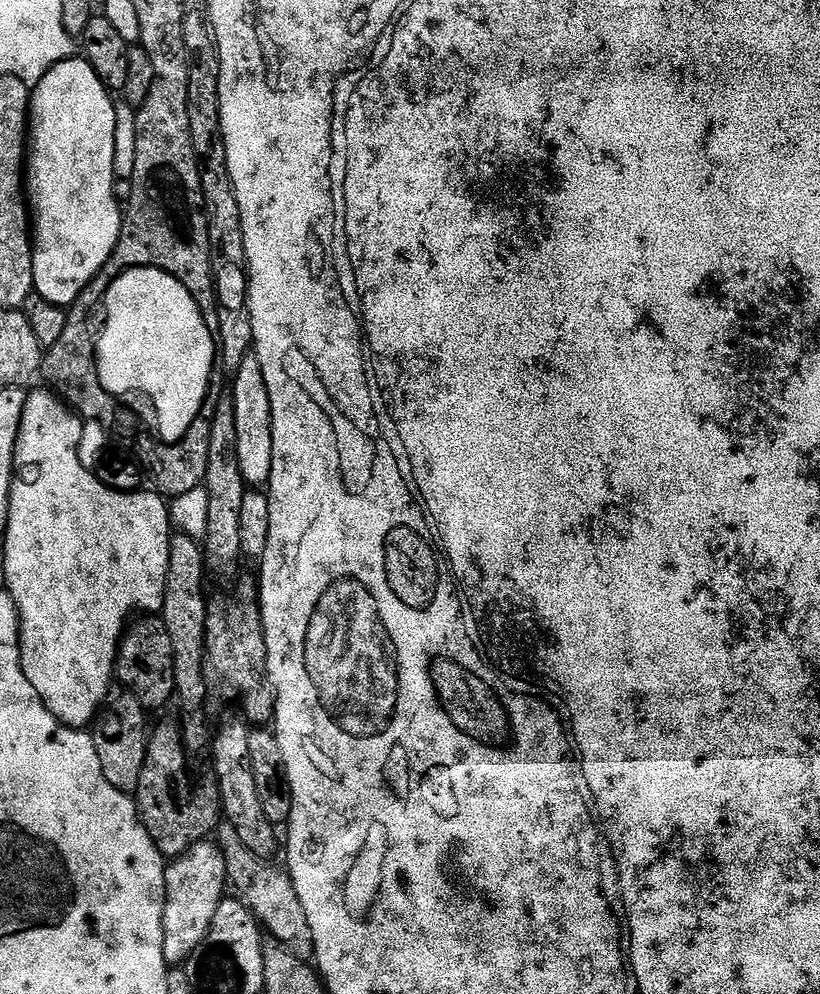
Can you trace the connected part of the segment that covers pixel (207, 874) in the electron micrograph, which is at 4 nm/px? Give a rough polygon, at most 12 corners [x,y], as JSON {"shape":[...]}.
{"shape":[[215,843],[175,857],[164,877],[162,954],[189,960],[226,896]]}

